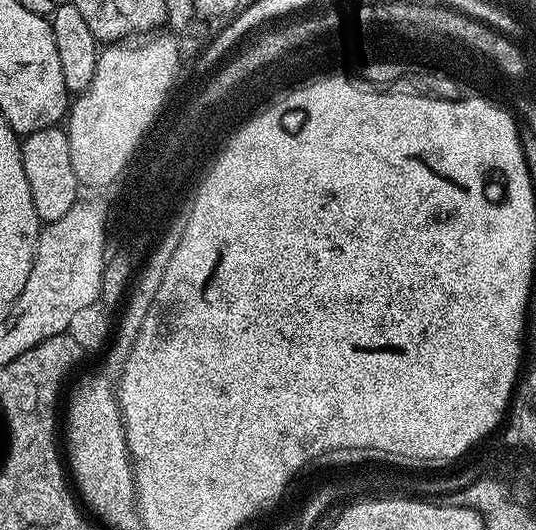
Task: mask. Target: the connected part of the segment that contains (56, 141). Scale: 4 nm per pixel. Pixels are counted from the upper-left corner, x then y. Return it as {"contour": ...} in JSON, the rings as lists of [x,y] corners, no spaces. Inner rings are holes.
{"contour":[[[50,126],[26,135],[21,142],[21,160],[25,180],[29,180],[29,196],[33,196],[33,208],[40,223],[61,220],[61,216],[65,216],[65,212],[69,212],[69,208],[81,198],[81,183],[77,180],[77,172],[73,172],[73,156],[69,156],[66,129]]]}

